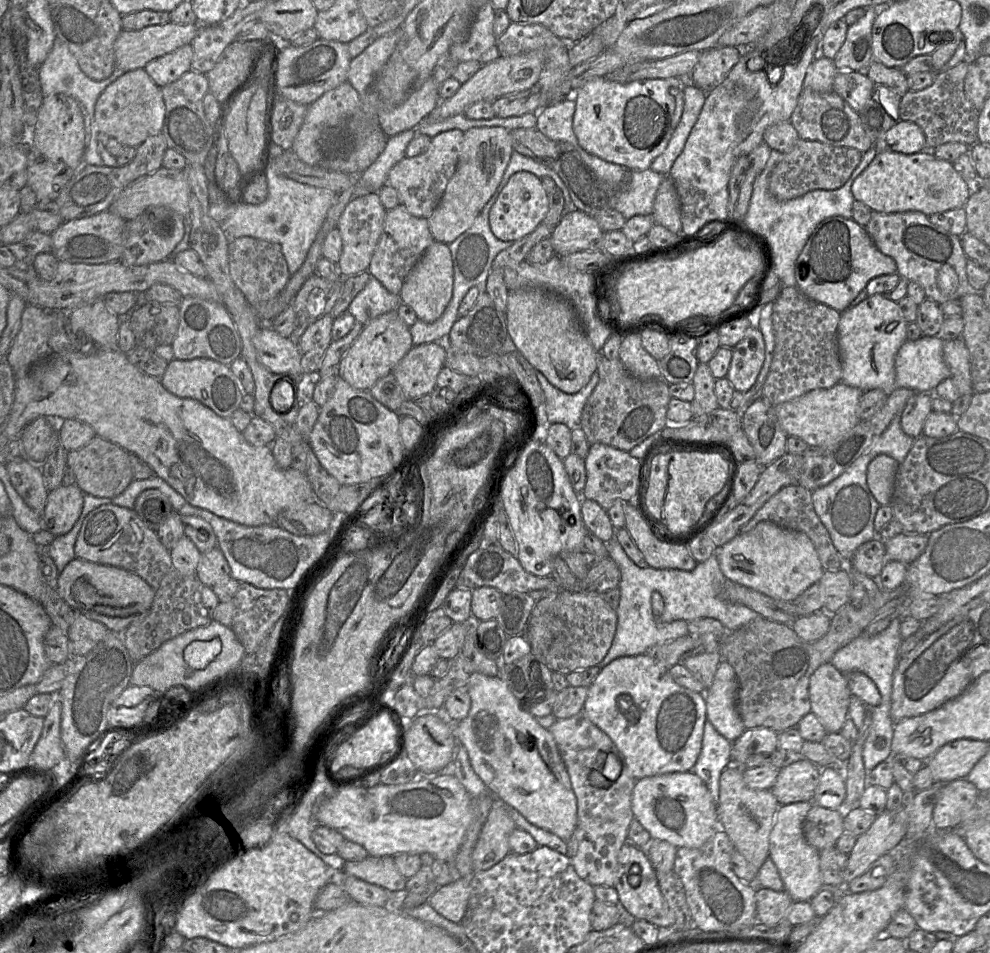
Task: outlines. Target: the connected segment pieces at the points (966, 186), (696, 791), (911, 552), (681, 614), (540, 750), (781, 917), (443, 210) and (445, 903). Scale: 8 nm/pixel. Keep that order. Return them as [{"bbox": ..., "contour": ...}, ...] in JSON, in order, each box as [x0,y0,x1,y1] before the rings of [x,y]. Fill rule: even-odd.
[{"bbox":[851,149,973,216],"contour":[[[926,149],[915,154],[877,152],[872,162],[854,180],[851,190],[856,200],[873,211],[919,211],[929,216],[964,207],[973,185],[964,180],[951,163],[937,158],[933,151]]]},{"bbox":[632,771,720,848],"contour":[[[691,771],[637,780],[632,794],[632,811],[652,838],[667,841],[677,848],[699,848],[720,830],[717,804],[705,782]]]},{"bbox":[884,533,928,566],"contour":[[[900,533],[884,544],[887,562],[898,561],[908,566],[924,552],[928,544],[928,535]]]},{"bbox":[597,535,760,670],"contour":[[[615,535],[606,543],[606,550],[608,556],[617,563],[621,573],[621,580],[618,586],[620,589],[620,602],[616,609],[618,617],[616,634],[608,653],[597,665],[601,670],[616,658],[648,653],[649,650],[656,646],[688,635],[689,621],[699,618],[714,618],[720,621],[728,632],[732,632],[760,616],[757,612],[744,605],[731,604],[718,599],[718,593],[720,593],[726,577],[720,569],[715,551],[709,559],[698,563],[693,570],[685,571],[679,569],[656,569],[649,566],[642,568],[637,566],[627,556]],[[655,591],[661,594],[665,604],[664,611],[660,617],[654,615],[651,605],[651,596]]]},{"bbox":[453,674,577,843],"contour":[[[470,674],[467,692],[470,709],[466,718],[453,725],[455,738],[465,747],[470,764],[494,797],[520,812],[531,824],[547,830],[568,843],[577,825],[577,798],[552,733],[523,710],[519,700],[498,676]]]},{"bbox":[756,888,794,927],"contour":[[[756,888],[756,909],[760,923],[774,927],[786,921],[787,910],[794,902],[786,891],[774,891],[769,888]]]},{"bbox":[427,127,513,245],"contour":[[[480,127],[464,132],[456,171],[440,203],[427,219],[434,241],[448,245],[473,225],[500,184],[513,151],[510,131],[506,128]]]},{"bbox":[427,877,470,924],"contour":[[[458,877],[454,882],[439,887],[427,903],[442,917],[459,924],[470,897],[469,879]]]}]

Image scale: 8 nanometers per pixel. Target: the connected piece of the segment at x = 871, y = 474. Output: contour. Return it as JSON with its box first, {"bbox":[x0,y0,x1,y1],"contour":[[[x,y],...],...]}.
{"bbox":[867,454,899,506],"contour":[[[885,454],[876,456],[868,465],[867,484],[881,506],[891,503],[899,465],[895,459]]]}

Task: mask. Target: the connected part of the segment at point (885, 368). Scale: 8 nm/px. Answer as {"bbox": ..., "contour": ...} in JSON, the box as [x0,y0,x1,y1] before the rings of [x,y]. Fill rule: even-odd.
{"bbox":[837,294,908,395],"contour":[[[874,294],[855,307],[841,312],[837,336],[842,364],[842,383],[861,391],[881,389],[888,395],[895,389],[895,357],[907,340],[908,322],[897,302],[886,295]]]}

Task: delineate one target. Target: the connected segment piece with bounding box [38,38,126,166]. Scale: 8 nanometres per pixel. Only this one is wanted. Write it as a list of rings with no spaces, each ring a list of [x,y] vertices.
[[[57,38],[54,41],[49,55],[40,65],[38,71],[44,98],[52,94],[65,94],[74,98],[79,103],[82,110],[85,127],[85,150],[83,164],[103,166],[104,163],[98,151],[97,136],[99,129],[94,118],[95,106],[100,94],[105,90],[105,88],[123,75],[126,71],[116,66],[113,73],[108,78],[101,81],[92,80],[81,70],[77,59],[70,51],[69,47],[63,41]]]

